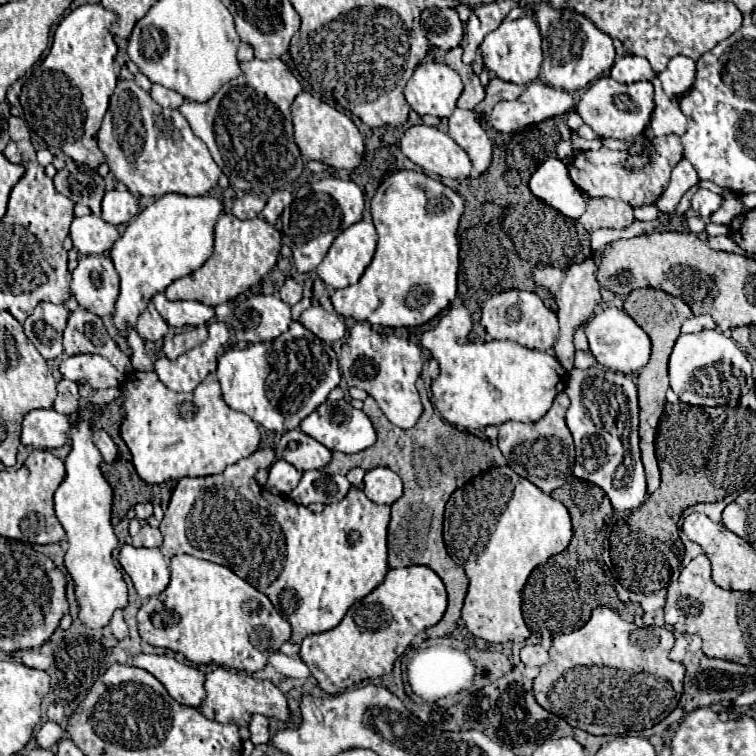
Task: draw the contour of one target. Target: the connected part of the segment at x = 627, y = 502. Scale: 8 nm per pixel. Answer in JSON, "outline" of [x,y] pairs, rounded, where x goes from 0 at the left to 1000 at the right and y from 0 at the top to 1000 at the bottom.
{"outline":[[[786,483],[780,488],[757,488],[751,496],[749,520],[757,530],[757,536],[749,544],[749,562],[762,586],[759,628],[765,634],[788,639],[804,655],[815,676],[844,673],[854,660],[854,634],[852,634],[852,618],[847,610],[847,591],[844,591],[844,525],[841,525],[844,517],[839,504],[823,493]]]}

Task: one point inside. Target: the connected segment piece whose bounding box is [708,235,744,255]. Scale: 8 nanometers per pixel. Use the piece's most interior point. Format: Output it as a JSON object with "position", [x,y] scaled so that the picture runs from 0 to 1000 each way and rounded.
{"position":[956,321]}

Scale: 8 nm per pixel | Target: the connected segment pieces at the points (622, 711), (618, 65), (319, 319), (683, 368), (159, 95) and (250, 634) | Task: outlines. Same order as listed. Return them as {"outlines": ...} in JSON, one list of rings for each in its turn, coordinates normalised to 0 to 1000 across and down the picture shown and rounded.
{"outlines":[[[[788,803],[788,806],[783,808],[783,816],[778,819],[778,824],[775,824],[770,832],[757,835],[757,837],[749,837],[749,840],[735,840],[735,843],[730,845],[728,877],[722,877],[722,880],[714,882],[714,890],[712,890],[712,896],[706,898],[706,906],[704,906],[706,925],[709,925],[709,930],[714,930],[714,935],[720,935],[722,940],[730,940],[733,946],[738,946],[738,948],[743,948],[746,954],[751,954],[757,962],[770,964],[770,967],[783,970],[783,972],[836,972],[836,954],[839,954],[839,967],[847,970],[849,964],[854,964],[854,962],[849,962],[849,959],[857,956],[857,951],[862,951],[862,959],[868,959],[868,956],[873,956],[876,951],[881,951],[881,948],[894,938],[897,925],[899,925],[899,919],[902,919],[902,901],[905,901],[905,888],[907,888],[907,885],[905,885],[902,877],[892,877],[892,874],[884,872],[884,861],[889,858],[889,853],[892,853],[892,837],[889,837],[886,832],[881,832],[881,829],[857,829],[857,832],[849,829],[849,832],[847,832],[847,829],[841,829],[839,824],[825,821],[815,808],[810,808],[810,806],[804,806],[804,803]]],[[[828,73],[810,86],[807,102],[817,110],[841,110],[841,107],[860,107],[868,102],[868,97],[862,94],[857,78]]],[[[423,403],[407,406],[397,417],[397,427],[402,433],[407,433],[421,448],[426,448],[434,456],[442,451],[450,451],[458,443],[458,430],[455,430],[452,419],[444,414],[434,414]]],[[[952,435],[926,438],[918,443],[899,443],[884,480],[886,515],[907,536],[921,538],[974,538],[979,528],[979,509],[968,496],[968,472],[976,456],[958,446]]],[[[201,112],[198,126],[201,126],[201,131],[204,131],[209,139],[222,142],[222,144],[235,144],[238,136],[243,134],[238,123],[233,123],[233,120],[228,120],[228,118],[220,118],[220,115],[214,115],[214,112]]],[[[233,734],[225,742],[225,774],[212,787],[188,798],[183,808],[183,837],[193,851],[241,864],[251,877],[286,877],[291,882],[336,890],[349,885],[354,869],[384,845],[384,824],[360,803],[349,784],[339,782],[302,750],[259,739],[254,734]]]]}

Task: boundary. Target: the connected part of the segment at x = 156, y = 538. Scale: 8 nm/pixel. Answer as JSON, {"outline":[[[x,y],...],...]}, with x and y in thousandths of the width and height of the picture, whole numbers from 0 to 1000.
{"outline":[[[190,694],[180,710],[175,710],[177,724],[212,724],[214,708],[209,700],[201,700],[198,694]]]}

